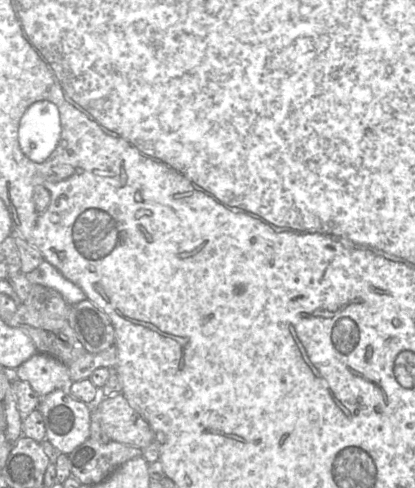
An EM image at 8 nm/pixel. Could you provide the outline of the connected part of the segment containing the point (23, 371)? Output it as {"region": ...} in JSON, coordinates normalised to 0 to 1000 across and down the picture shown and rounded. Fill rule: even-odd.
{"region":[[[84,723],[39,754],[43,777],[67,783],[82,801],[106,814],[135,797],[164,797],[176,781],[166,754],[137,734]]]}

